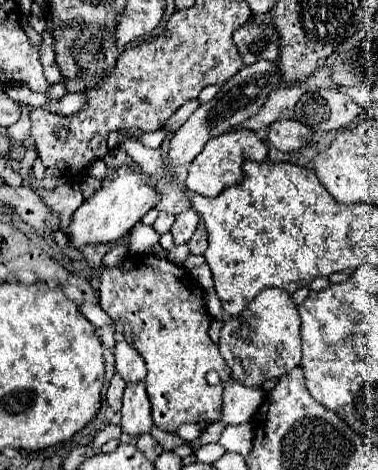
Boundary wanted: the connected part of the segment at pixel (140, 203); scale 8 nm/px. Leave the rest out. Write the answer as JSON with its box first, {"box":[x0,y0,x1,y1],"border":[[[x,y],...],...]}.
{"box":[68,165,160,249],"border":[[[120,165],[106,171],[106,177],[102,181],[102,187],[94,191],[92,197],[88,197],[78,211],[72,217],[68,239],[70,247],[82,249],[84,245],[92,243],[106,243],[106,241],[118,241],[122,235],[126,235],[152,207],[156,207],[160,201],[160,193],[150,183],[150,175],[142,171],[140,165]]]}

